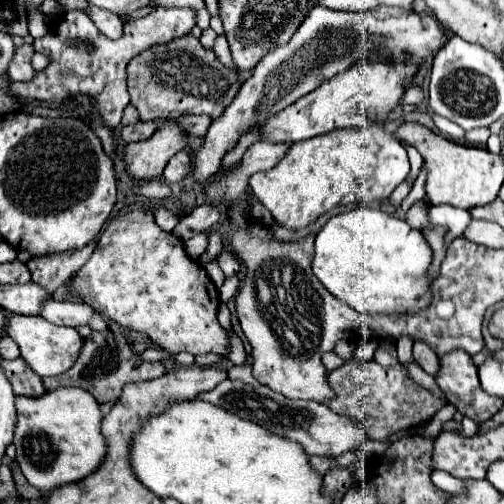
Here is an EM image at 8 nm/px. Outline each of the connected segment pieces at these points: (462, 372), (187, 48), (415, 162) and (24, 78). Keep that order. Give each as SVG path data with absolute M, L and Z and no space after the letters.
M450 352L450 354L442 356L440 358L440 372L436 376L436 382L442 388L442 392L446 394L448 402L454 404L464 416L472 418L478 424L490 420L502 408L500 398L494 398L494 396L490 396L482 390L482 386L478 382L478 368L474 366L472 358L466 352Z
M192 34L170 40L166 44L150 46L148 50L140 52L128 64L128 92L132 98L132 106L140 112L140 120L168 120L184 114L208 114L218 118L224 108L234 100L238 94L238 74L234 70L224 68L212 50L202 48L200 40Z
M406 146L406 152L408 152L408 158L410 158L410 174L408 174L408 182L410 184L414 184L414 180L416 180L416 176L420 174L420 170L422 170L422 158L420 158L420 154L414 150L414 148L410 148L410 146Z
M24 44L20 48L16 48L16 54L10 62L10 68L8 68L8 76L16 82L28 82L36 76L36 70L32 68L30 64L30 58L34 54L34 46L32 44Z

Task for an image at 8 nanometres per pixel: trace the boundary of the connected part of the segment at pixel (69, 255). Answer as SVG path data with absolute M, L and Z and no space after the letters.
M90 242L82 250L60 252L30 260L28 270L32 274L32 282L42 286L48 294L54 294L60 286L64 286L84 266L84 262L94 252L94 246L96 246L96 242Z

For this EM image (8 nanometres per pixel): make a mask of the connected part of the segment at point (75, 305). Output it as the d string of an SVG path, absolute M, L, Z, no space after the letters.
M46 298L40 310L40 316L46 318L52 324L62 324L62 326L78 326L78 324L88 324L92 318L94 310L84 304L84 302L58 302L54 298Z

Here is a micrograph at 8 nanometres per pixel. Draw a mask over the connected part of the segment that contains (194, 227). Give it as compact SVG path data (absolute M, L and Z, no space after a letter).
M202 204L192 210L192 214L184 216L178 226L174 228L174 234L182 240L192 238L198 232L208 232L216 222L218 222L218 208L214 204Z

